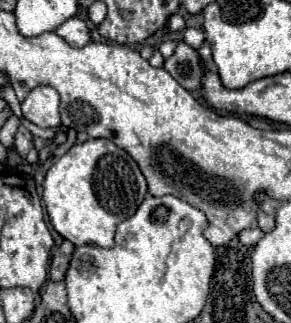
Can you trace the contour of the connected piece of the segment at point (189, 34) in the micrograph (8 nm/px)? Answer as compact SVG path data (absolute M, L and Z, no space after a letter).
M186 28L184 30L184 42L192 48L200 48L200 44L204 42L204 32L198 28Z

